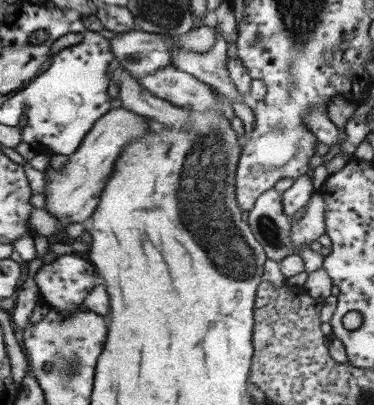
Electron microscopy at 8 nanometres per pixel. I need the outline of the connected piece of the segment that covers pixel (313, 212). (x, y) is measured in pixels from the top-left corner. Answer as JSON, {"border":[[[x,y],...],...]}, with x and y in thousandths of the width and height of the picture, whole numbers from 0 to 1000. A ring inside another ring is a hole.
{"border":[[[842,474],[824,499],[813,533],[794,548],[778,551],[773,588],[794,607],[789,625],[797,625],[805,605],[829,605],[866,578],[872,578],[866,491]]]}

